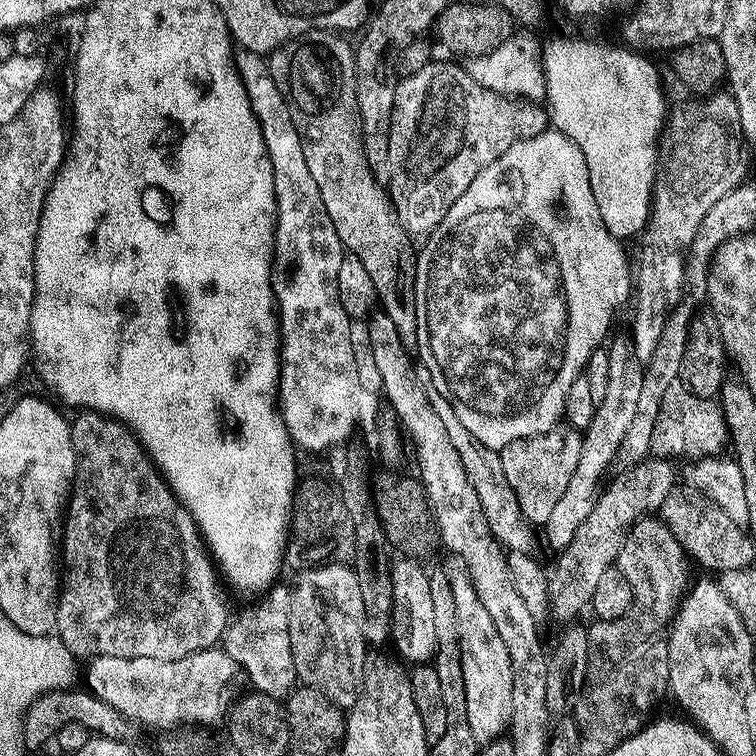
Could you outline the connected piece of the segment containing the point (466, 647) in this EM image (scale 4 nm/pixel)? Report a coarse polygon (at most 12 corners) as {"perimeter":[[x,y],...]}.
{"perimeter":[[463,567],[447,573],[477,745],[509,731],[510,654]]}

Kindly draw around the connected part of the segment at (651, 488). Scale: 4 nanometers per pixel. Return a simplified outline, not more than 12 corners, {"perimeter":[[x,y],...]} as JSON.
{"perimeter":[[664,458],[607,481],[548,576],[548,608],[587,609],[624,533],[678,482]]}

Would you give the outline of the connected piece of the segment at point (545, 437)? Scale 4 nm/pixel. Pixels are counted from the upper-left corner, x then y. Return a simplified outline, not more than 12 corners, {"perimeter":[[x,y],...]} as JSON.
{"perimeter":[[557,426],[499,449],[520,515],[542,526],[578,458]]}

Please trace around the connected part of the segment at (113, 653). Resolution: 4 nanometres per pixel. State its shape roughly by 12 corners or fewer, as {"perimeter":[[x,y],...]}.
{"perimeter":[[81,411],[55,635],[174,662],[229,626],[187,505]]}

